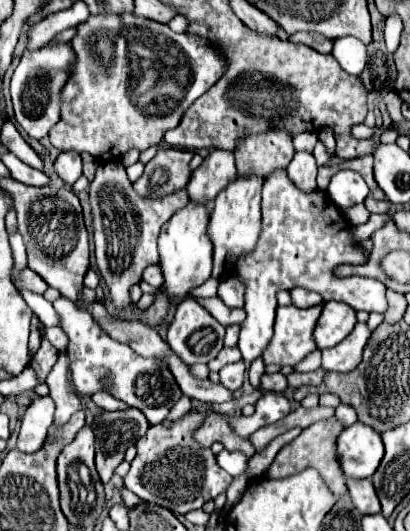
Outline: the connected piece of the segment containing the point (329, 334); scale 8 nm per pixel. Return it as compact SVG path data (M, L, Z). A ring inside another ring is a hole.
M324 302L320 320L314 328L314 340L318 350L332 348L342 342L356 324L356 312L342 302Z

